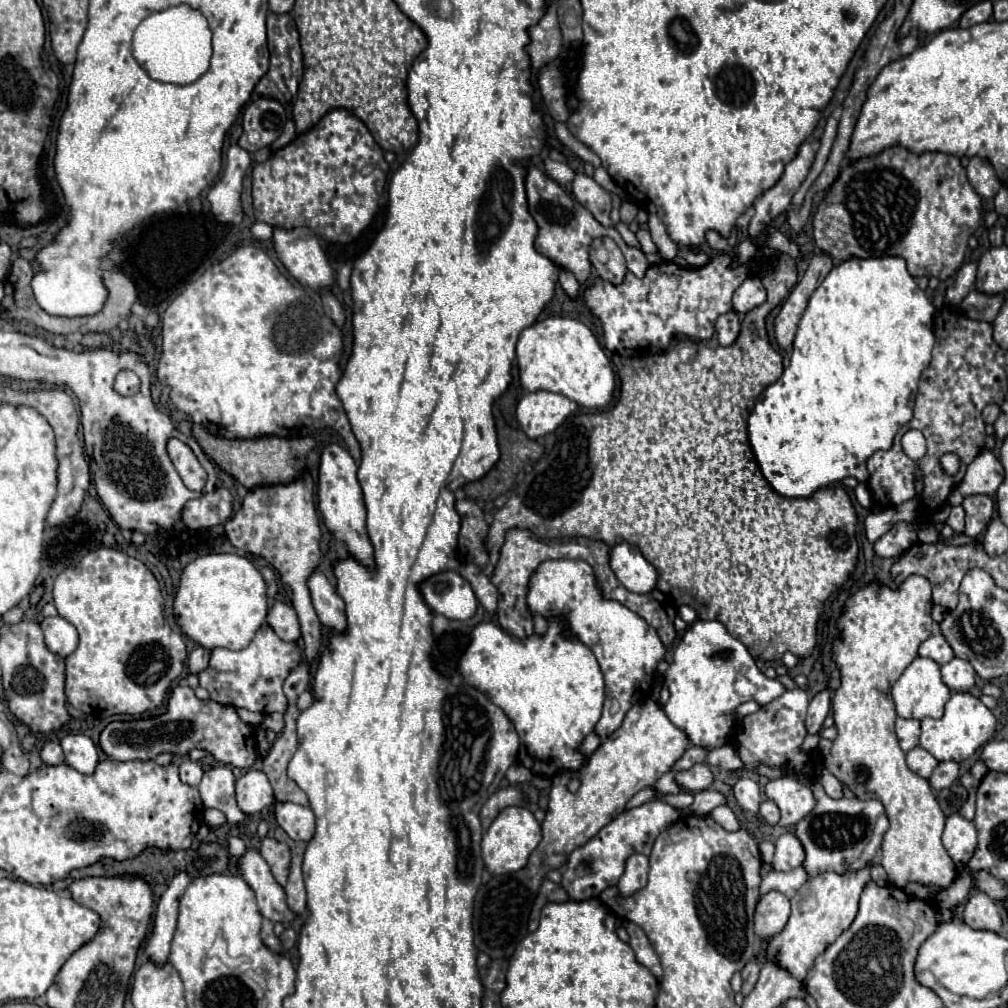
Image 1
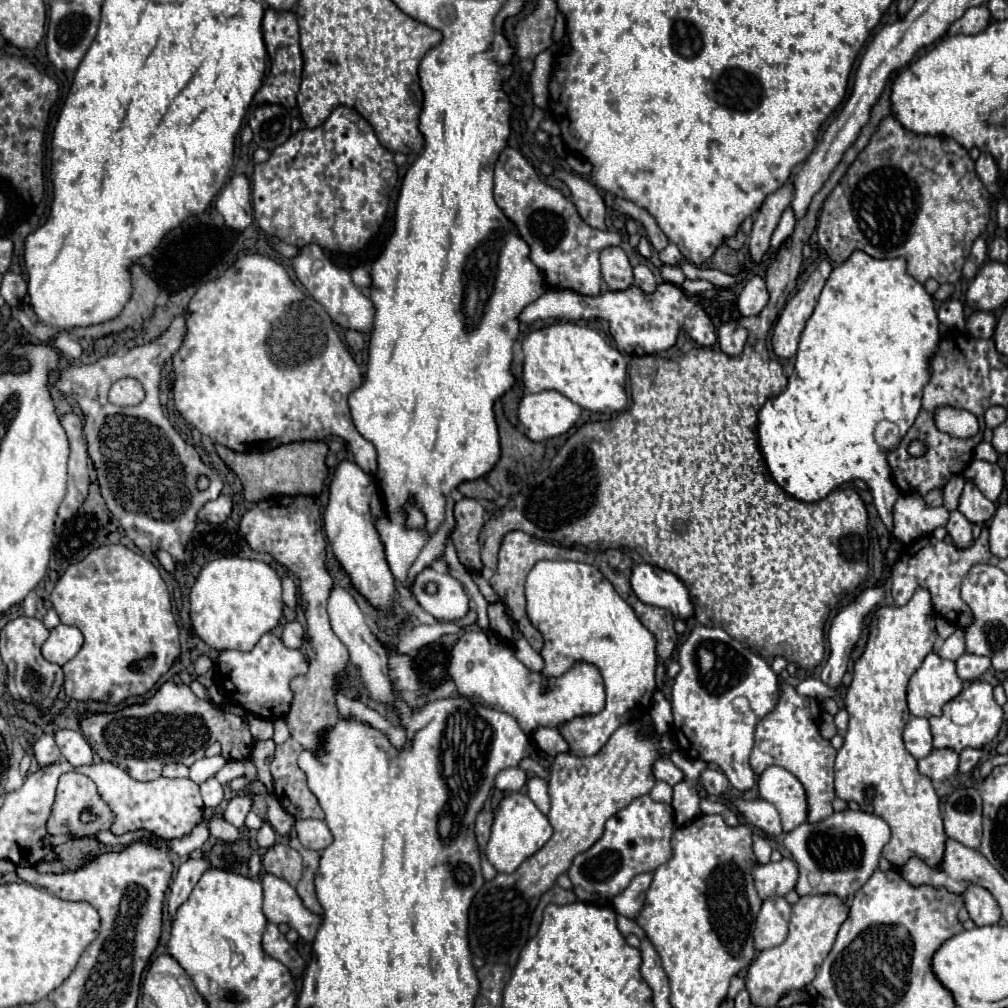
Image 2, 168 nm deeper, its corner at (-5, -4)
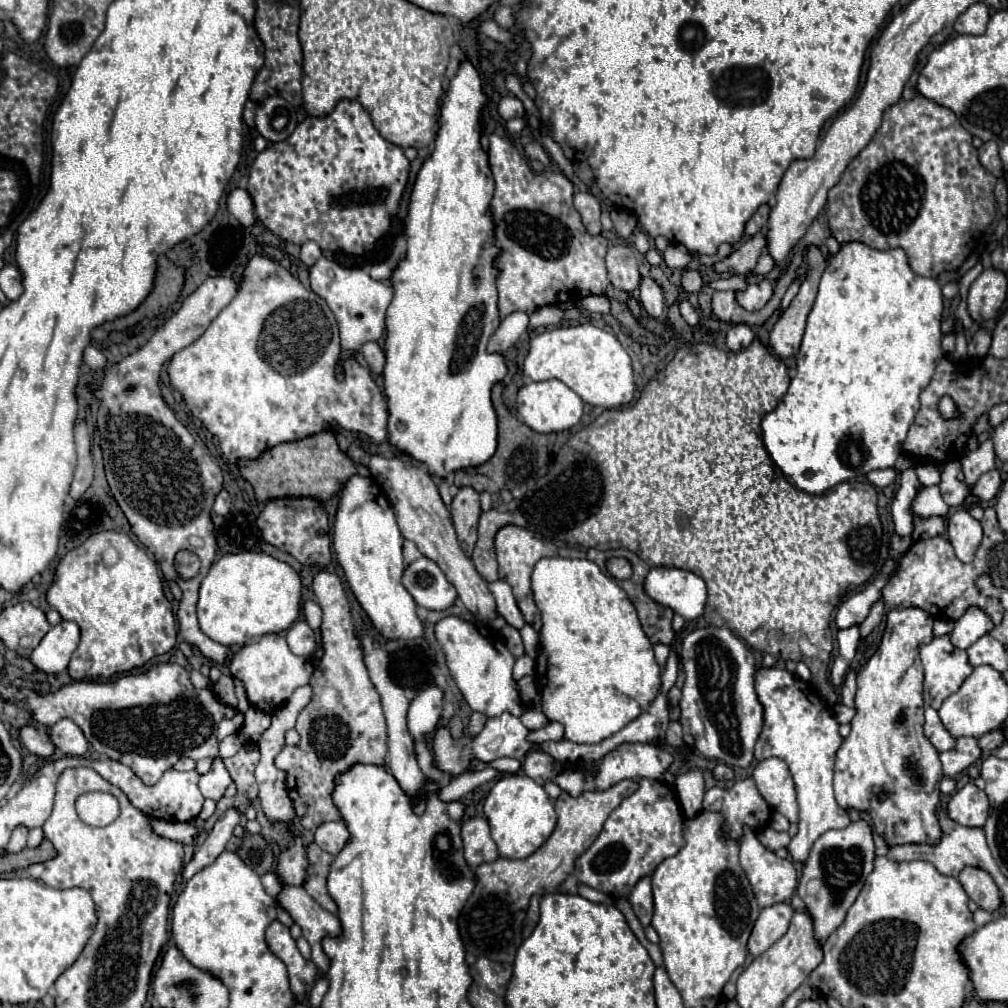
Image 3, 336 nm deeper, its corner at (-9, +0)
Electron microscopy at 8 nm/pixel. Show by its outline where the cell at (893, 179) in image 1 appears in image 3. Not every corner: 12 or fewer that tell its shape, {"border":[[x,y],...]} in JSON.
{"border":[[916,94],[828,192],[838,244],[956,272],[996,178]]}

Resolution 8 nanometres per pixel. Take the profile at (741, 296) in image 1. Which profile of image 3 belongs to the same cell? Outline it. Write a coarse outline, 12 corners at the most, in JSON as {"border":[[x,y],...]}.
{"border":[[760,280],[736,290],[746,310],[760,310],[772,296],[772,282]]}

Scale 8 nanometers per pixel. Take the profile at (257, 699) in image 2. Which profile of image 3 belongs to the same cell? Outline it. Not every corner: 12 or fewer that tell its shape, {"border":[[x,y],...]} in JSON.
{"border":[[284,634],[242,646],[230,674],[274,714],[314,672]]}

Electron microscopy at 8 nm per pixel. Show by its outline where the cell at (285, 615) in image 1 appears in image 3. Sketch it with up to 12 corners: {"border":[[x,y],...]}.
{"border":[[304,620],[286,630],[286,642],[298,656],[312,656],[316,632]]}

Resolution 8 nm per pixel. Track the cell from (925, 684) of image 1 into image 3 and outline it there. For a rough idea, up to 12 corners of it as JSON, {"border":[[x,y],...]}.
{"border":[[948,636],[920,648],[924,704],[938,710],[974,670]]}

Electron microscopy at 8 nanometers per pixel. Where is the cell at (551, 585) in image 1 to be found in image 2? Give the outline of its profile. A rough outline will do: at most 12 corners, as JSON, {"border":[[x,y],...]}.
{"border":[[536,562],[528,618],[542,676],[576,662],[604,710],[558,728],[594,756],[648,714],[654,636],[590,564]]}

